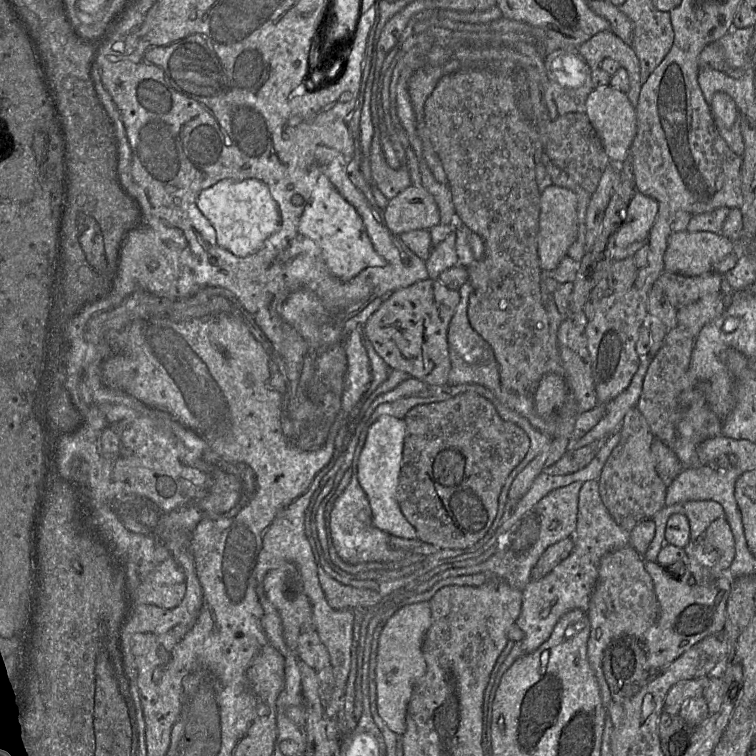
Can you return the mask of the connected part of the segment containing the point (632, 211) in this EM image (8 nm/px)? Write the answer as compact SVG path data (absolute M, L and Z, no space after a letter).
M637 191L615 234L615 246L623 248L634 242L646 242L655 224L658 209L658 202L654 198Z

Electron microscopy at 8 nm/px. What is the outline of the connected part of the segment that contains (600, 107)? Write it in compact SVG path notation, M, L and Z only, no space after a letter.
M610 85L593 88L586 100L585 113L598 134L610 162L620 166L630 160L630 145L636 134L636 107L630 103L627 93Z

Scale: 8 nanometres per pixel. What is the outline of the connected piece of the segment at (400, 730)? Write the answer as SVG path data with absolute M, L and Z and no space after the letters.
M429 602L409 604L398 609L381 631L376 657L376 707L387 727L401 737L406 731L407 708L417 682L426 672L422 651L424 636L431 626Z

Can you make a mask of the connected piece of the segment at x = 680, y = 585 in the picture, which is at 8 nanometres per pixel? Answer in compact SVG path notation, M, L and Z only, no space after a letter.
M685 549L685 552L686 572L680 578L670 576L656 561L644 561L659 602L658 619L648 631L643 645L648 666L653 672L666 667L702 639L724 629L726 605L732 580L729 577L729 570L728 574L715 577L717 580L706 580L707 585L697 585L693 583L693 578L689 577L690 554L688 549Z

